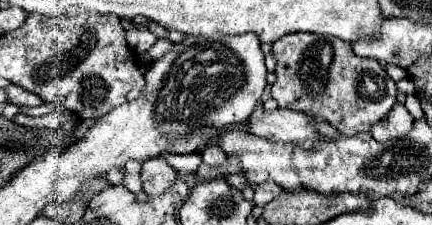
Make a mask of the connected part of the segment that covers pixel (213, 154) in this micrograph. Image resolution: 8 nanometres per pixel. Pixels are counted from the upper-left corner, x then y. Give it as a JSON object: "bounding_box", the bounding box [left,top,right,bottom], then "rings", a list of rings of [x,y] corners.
{"bounding_box":[202,144,226,166],"rings":[[[212,144],[212,146],[208,146],[208,148],[202,152],[202,158],[204,158],[204,162],[210,164],[210,166],[220,166],[220,164],[226,160],[226,154],[222,152],[220,146]]]}

